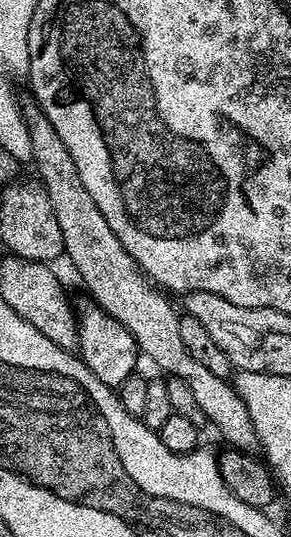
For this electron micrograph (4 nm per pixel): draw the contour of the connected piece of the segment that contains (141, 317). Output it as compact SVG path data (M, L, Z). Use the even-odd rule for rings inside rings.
M24 101L21 109L25 128L29 128L33 167L39 173L38 181L49 196L53 216L57 216L57 225L61 227L63 253L66 261L75 265L84 288L88 290L84 291L92 303L98 304L115 320L125 324L125 328L129 328L133 340L139 345L140 355L146 361L148 358L157 369L164 370L164 375L183 378L185 384L189 384L201 412L212 427L215 425L216 432L227 441L228 447L254 451L259 446L259 437L249 417L249 408L245 408L245 400L241 400L228 379L213 376L213 372L204 368L190 354L189 348L185 348L179 323L180 311L177 306L175 311L174 304L167 299L170 297L145 277L133 256L125 252L121 240L113 236L113 228L105 224L105 216L101 216L93 196L89 196L85 184L81 184L81 175L77 172L77 164L73 164L73 156L69 156L69 148L65 148L61 136L57 136L38 102Z

